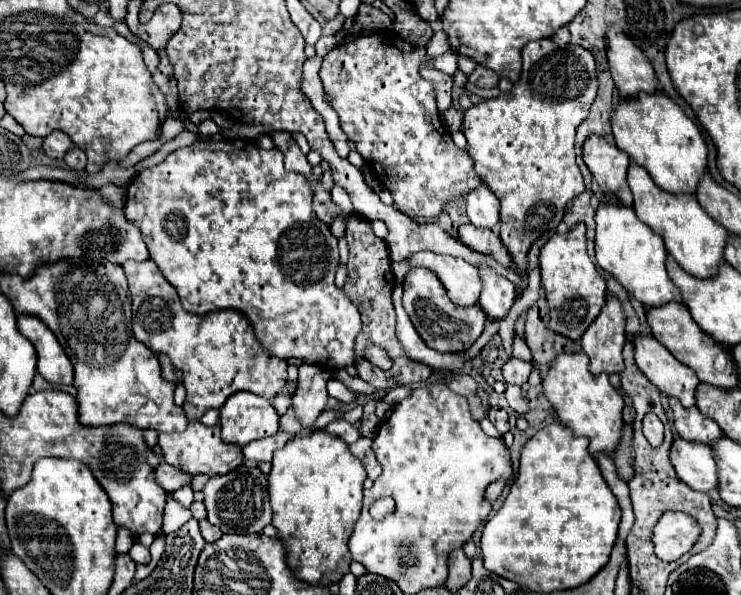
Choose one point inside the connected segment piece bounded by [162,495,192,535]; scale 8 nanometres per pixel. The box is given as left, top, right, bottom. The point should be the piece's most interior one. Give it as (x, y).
(175, 515)

